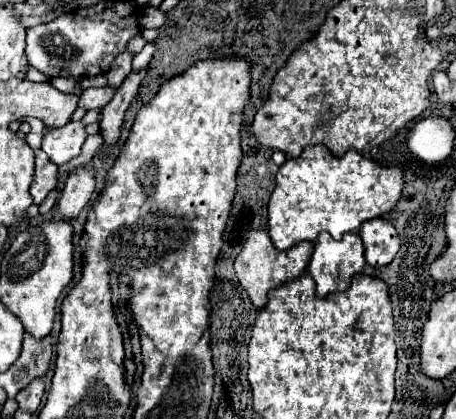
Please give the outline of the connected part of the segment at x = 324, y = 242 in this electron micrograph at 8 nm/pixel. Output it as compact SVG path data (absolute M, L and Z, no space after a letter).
M320 233L308 265L308 273L316 281L316 293L328 295L350 287L350 279L366 265L364 247L358 233L348 233L340 241L328 233Z

